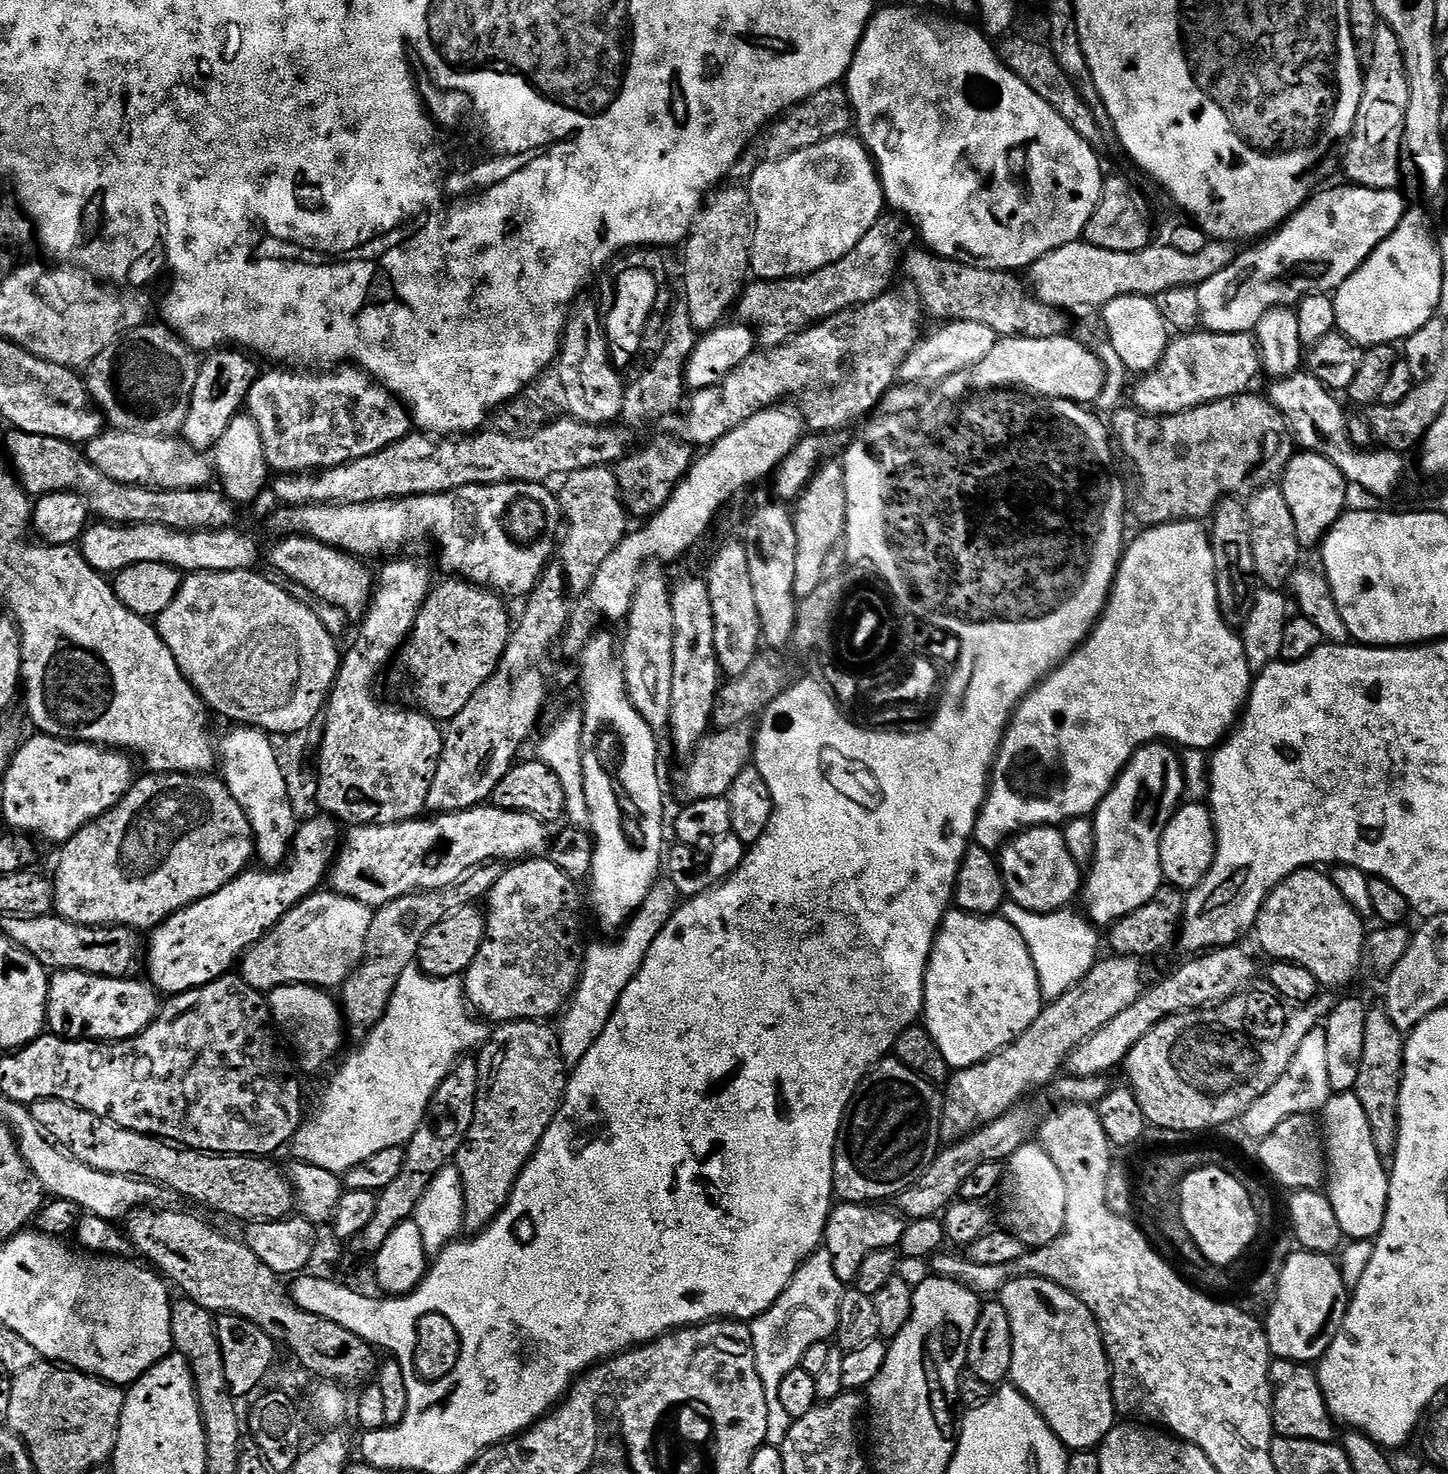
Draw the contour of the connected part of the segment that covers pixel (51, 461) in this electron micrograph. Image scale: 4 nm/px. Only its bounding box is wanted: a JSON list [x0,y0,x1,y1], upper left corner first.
[7,430,237,532]

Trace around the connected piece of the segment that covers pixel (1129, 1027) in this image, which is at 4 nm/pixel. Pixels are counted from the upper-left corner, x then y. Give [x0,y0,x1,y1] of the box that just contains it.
[1067,946,1256,1078]

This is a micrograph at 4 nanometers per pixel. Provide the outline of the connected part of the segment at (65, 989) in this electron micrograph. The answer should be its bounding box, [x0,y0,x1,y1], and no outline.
[47,971,162,1042]

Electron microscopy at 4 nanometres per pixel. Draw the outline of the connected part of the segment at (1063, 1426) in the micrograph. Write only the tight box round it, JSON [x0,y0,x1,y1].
[998,1276,1118,1449]

